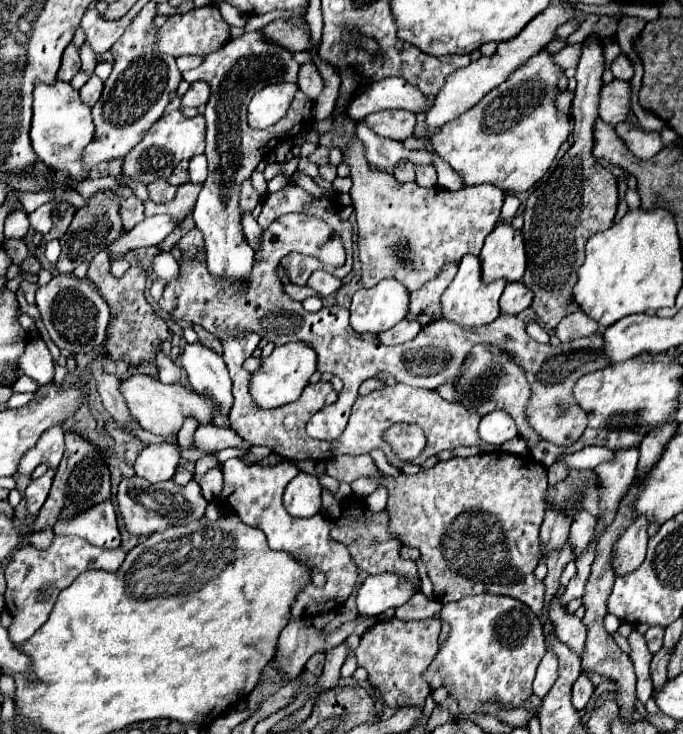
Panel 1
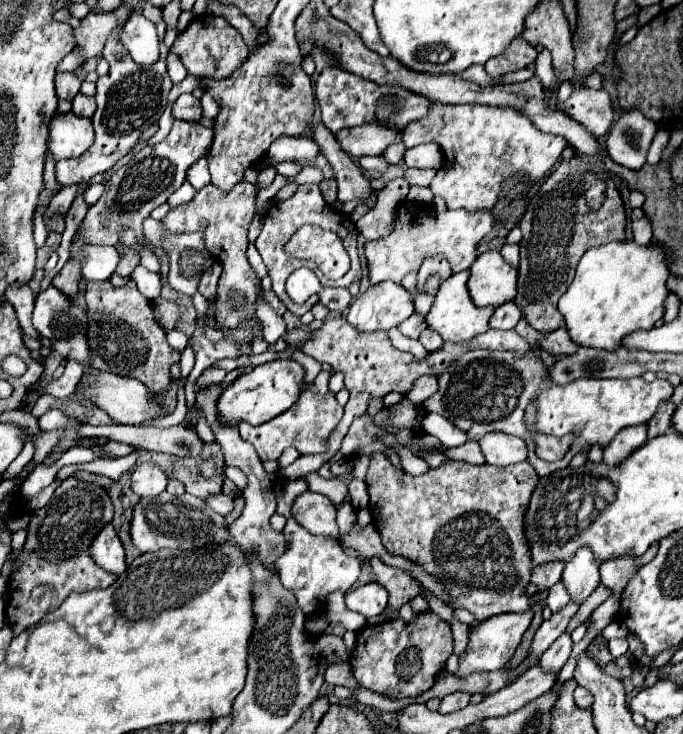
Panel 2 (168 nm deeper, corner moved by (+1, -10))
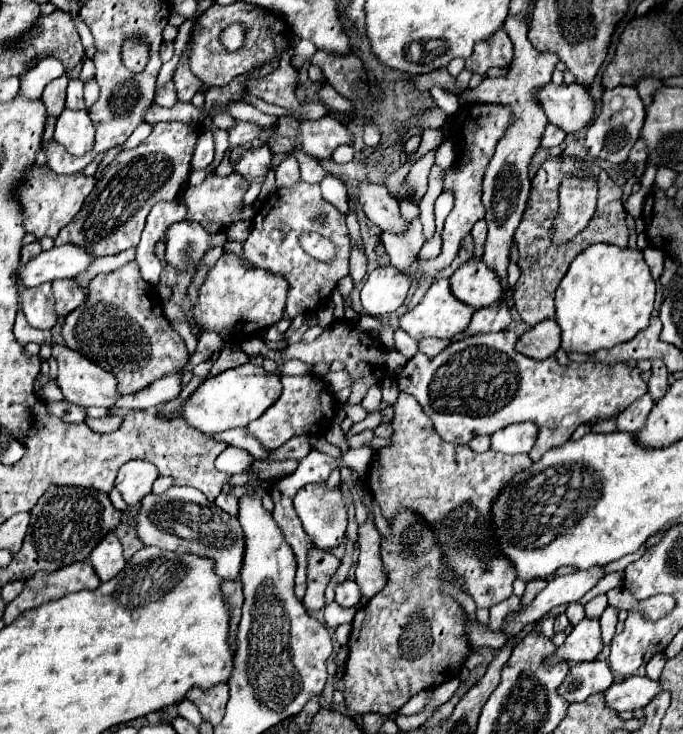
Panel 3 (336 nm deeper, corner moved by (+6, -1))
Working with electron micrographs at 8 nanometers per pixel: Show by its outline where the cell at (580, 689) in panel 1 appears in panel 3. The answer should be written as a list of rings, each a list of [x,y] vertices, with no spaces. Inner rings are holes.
[[[602,660],[574,664],[564,678],[564,686],[560,686],[560,694],[568,702],[584,702],[590,694],[606,692],[612,686],[614,678],[610,666]]]

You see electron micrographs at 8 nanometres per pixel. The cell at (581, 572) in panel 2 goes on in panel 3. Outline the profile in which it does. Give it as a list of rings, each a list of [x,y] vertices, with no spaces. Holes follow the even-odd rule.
[[[570,602],[570,604],[566,606],[566,612],[564,612],[564,614],[568,616],[570,624],[574,626],[576,622],[580,622],[580,618],[584,618],[584,606],[582,606],[580,602]]]

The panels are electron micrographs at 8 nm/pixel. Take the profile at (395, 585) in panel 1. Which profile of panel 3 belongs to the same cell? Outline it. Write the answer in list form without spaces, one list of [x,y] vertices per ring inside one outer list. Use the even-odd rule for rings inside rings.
[[[346,580],[346,582],[338,584],[338,588],[336,588],[336,602],[340,606],[346,606],[346,608],[348,606],[356,606],[360,598],[362,598],[360,586],[354,580]]]

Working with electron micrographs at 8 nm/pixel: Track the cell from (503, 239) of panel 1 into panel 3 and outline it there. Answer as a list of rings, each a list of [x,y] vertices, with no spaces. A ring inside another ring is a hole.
[[[470,258],[452,274],[450,288],[458,300],[474,308],[484,308],[492,302],[496,304],[508,292],[500,282],[500,276],[482,258]]]

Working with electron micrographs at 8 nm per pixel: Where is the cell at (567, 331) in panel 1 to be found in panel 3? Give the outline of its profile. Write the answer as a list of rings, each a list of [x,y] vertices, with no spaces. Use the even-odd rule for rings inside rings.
[[[544,320],[518,338],[516,350],[534,360],[546,360],[560,348],[560,326],[556,320]]]

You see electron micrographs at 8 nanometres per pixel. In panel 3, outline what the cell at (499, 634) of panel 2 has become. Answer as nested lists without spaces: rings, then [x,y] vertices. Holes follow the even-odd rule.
[[[590,568],[550,580],[548,586],[542,592],[538,592],[528,606],[522,606],[518,612],[506,616],[504,628],[500,632],[506,636],[516,636],[528,622],[538,622],[552,608],[580,600],[600,578],[602,568]]]

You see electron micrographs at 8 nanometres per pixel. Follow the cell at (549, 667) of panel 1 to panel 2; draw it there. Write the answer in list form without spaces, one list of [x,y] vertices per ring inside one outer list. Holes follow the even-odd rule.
[[[563,633],[545,653],[543,657],[539,659],[539,665],[545,669],[545,671],[559,671],[569,655],[571,655],[571,647],[573,647],[573,641],[571,641],[571,635],[569,633]]]

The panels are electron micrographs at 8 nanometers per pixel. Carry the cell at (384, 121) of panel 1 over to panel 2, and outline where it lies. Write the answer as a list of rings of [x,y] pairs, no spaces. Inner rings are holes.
[[[367,123],[339,131],[335,137],[347,155],[359,159],[363,153],[383,153],[387,145],[401,141],[401,131],[387,129],[377,123]]]

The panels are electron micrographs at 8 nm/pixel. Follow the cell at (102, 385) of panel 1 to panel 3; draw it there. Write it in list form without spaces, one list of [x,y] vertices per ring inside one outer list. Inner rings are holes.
[[[40,284],[34,288],[26,288],[20,294],[20,306],[34,328],[52,330],[58,324],[58,316],[54,310],[54,296],[50,284]]]

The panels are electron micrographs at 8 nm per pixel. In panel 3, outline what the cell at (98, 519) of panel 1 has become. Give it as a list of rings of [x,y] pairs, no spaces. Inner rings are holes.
[[[114,532],[106,534],[106,538],[100,542],[100,546],[96,546],[92,550],[90,562],[102,582],[110,580],[112,576],[116,576],[124,568],[126,560],[122,556],[122,544]]]

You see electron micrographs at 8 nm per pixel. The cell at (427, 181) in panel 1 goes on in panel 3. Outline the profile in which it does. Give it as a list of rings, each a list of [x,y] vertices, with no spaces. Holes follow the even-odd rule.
[[[446,140],[446,142],[442,142],[440,146],[438,146],[438,150],[436,150],[436,166],[442,166],[442,168],[446,168],[446,166],[450,166],[452,164],[452,160],[456,158],[456,144],[452,142],[452,140]]]

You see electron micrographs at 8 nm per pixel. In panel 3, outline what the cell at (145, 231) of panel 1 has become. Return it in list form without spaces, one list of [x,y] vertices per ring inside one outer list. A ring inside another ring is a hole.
[[[74,244],[54,246],[48,252],[42,252],[32,262],[22,264],[18,276],[24,286],[38,286],[44,282],[52,282],[56,278],[76,278],[82,274],[96,258],[84,248]]]

